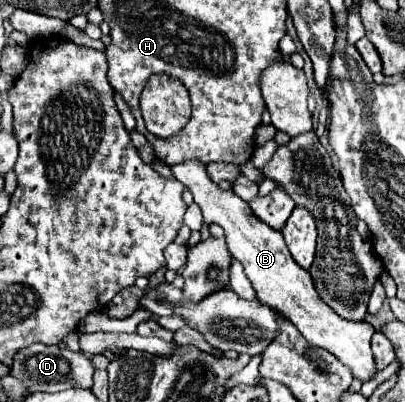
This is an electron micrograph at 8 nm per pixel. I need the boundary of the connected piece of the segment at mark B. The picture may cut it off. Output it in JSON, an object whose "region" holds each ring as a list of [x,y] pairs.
{"region":[[[186,161],[186,163],[178,163],[178,165],[170,165],[170,171],[172,171],[174,179],[184,183],[192,191],[194,203],[202,211],[202,223],[204,225],[216,223],[224,229],[228,251],[242,263],[252,287],[256,291],[256,297],[262,303],[276,307],[282,315],[286,315],[296,325],[296,329],[302,333],[302,337],[306,341],[310,341],[314,347],[322,347],[322,349],[330,351],[332,355],[336,355],[344,365],[348,365],[352,369],[352,375],[356,379],[370,381],[376,373],[374,355],[370,349],[370,339],[374,335],[374,327],[366,321],[348,321],[348,319],[342,319],[340,315],[336,315],[316,293],[310,273],[292,259],[292,255],[282,239],[282,233],[268,227],[266,223],[262,223],[252,213],[250,205],[244,203],[232,189],[222,191],[208,177],[204,163]]]}

